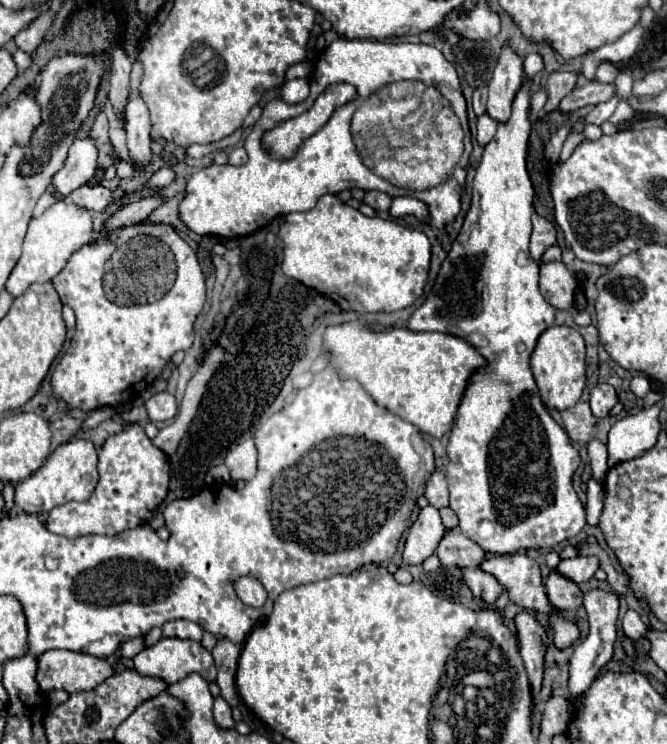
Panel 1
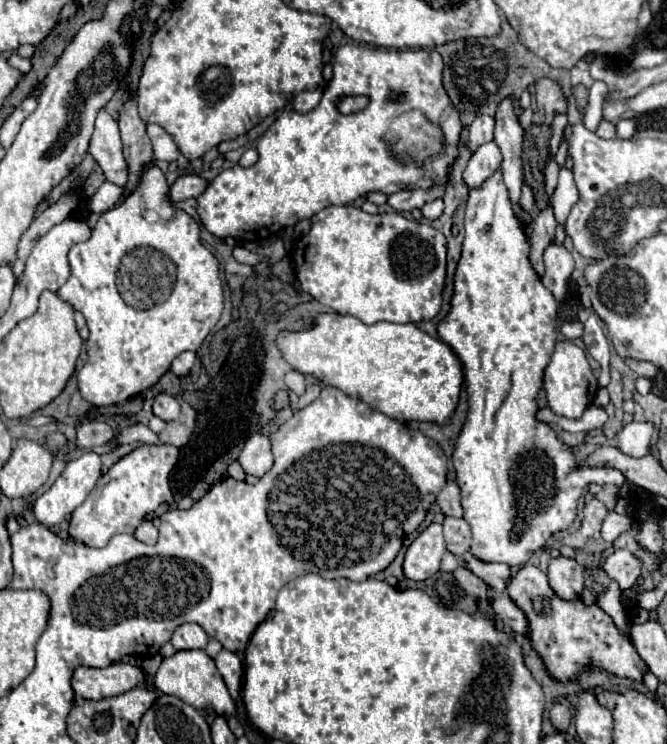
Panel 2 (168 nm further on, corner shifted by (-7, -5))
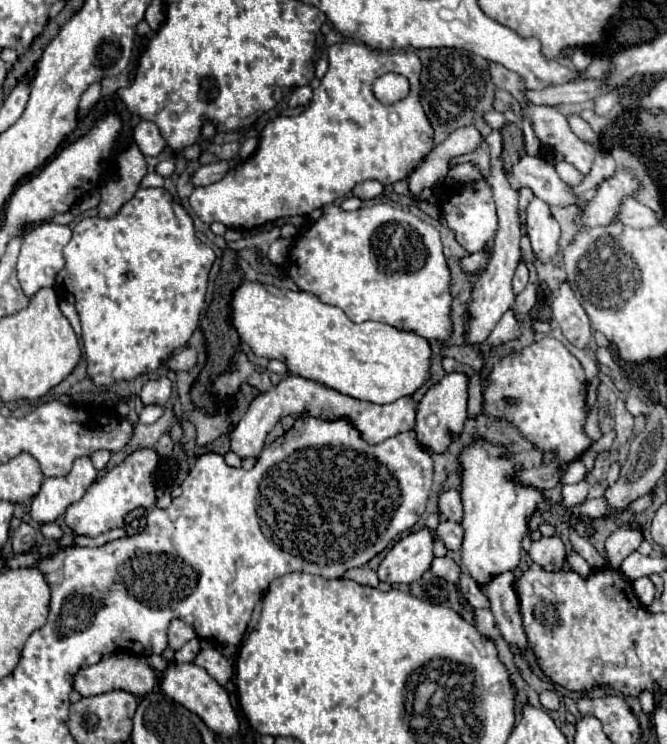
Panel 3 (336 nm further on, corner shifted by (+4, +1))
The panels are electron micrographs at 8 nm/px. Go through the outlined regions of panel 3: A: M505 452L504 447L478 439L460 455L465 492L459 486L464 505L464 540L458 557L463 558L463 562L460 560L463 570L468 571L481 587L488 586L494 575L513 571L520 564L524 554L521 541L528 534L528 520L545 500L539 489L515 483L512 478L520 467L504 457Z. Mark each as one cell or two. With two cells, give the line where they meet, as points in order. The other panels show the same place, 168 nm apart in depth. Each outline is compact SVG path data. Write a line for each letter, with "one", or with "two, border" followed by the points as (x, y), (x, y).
A: one

